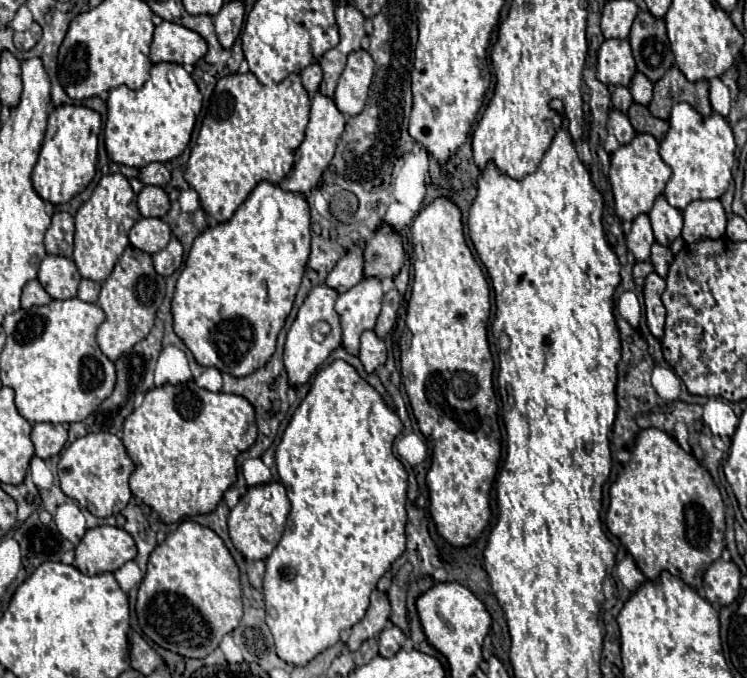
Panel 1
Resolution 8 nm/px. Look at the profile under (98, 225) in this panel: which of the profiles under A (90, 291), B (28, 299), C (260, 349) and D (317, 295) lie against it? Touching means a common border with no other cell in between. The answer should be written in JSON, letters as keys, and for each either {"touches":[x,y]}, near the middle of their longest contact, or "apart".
{"A":{"touches":[92,279]},"B":"apart","C":"apart","D":"apart"}

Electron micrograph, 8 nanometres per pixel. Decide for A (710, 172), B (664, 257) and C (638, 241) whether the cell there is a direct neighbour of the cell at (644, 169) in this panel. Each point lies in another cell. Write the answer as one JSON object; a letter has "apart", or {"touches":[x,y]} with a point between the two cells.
{"A":{"touches":[666,164]},"B":"apart","C":{"touches":[638,215]}}

